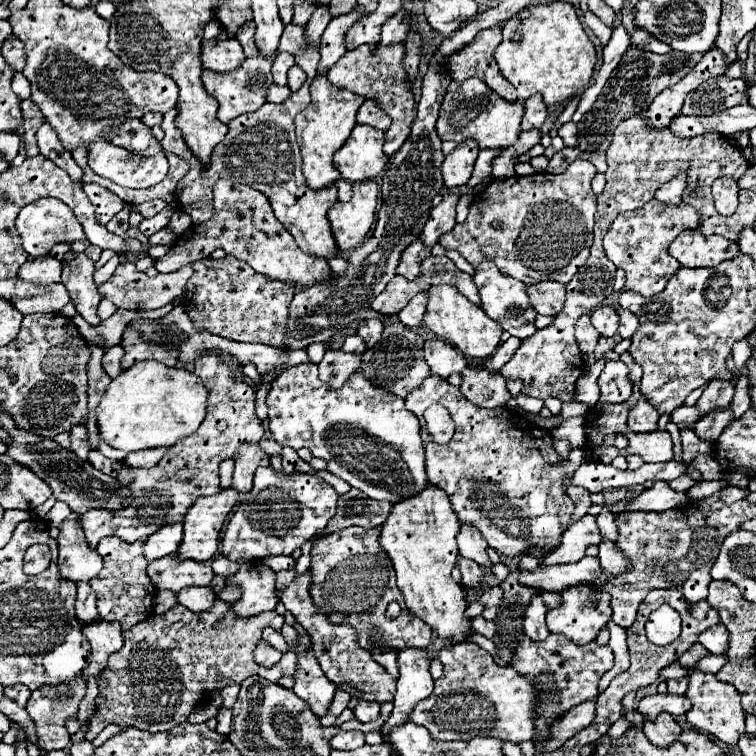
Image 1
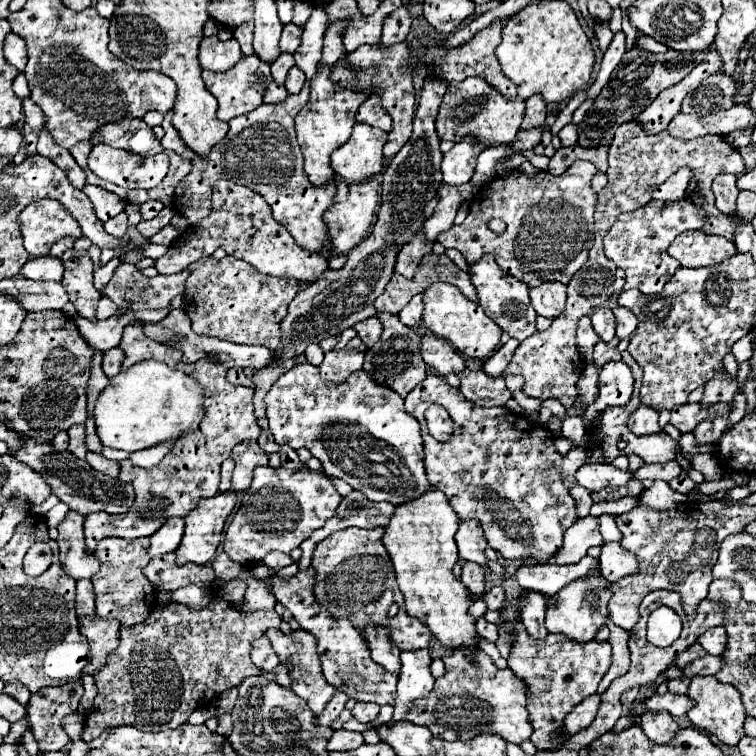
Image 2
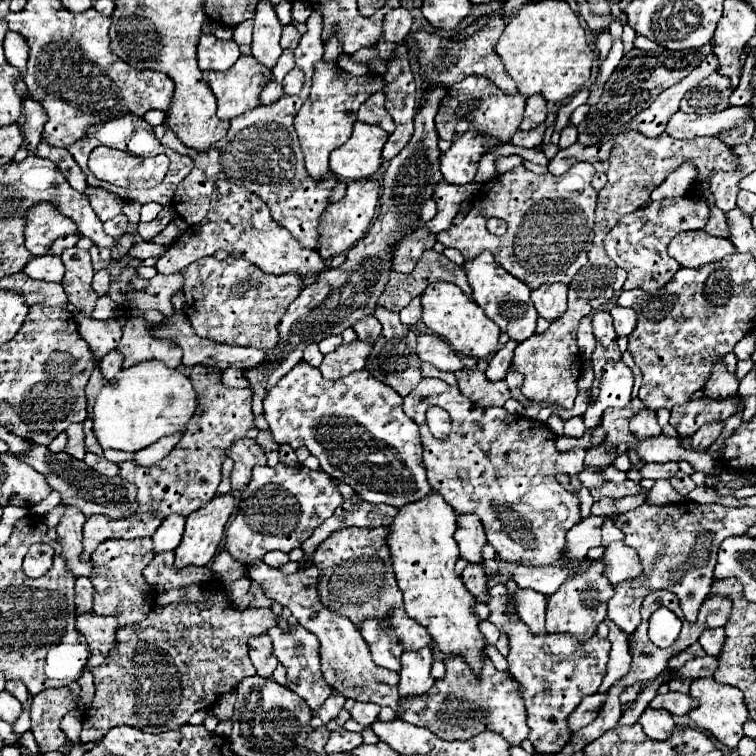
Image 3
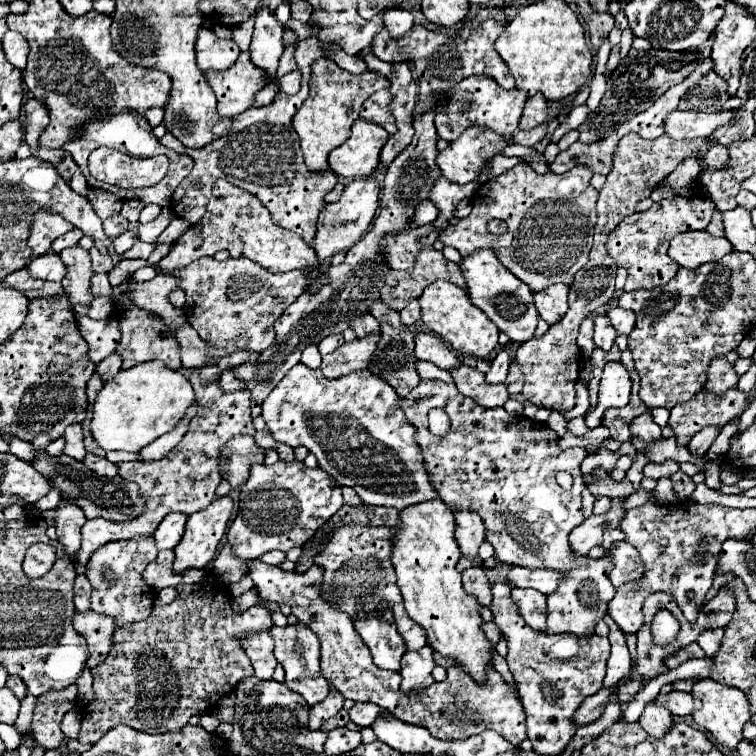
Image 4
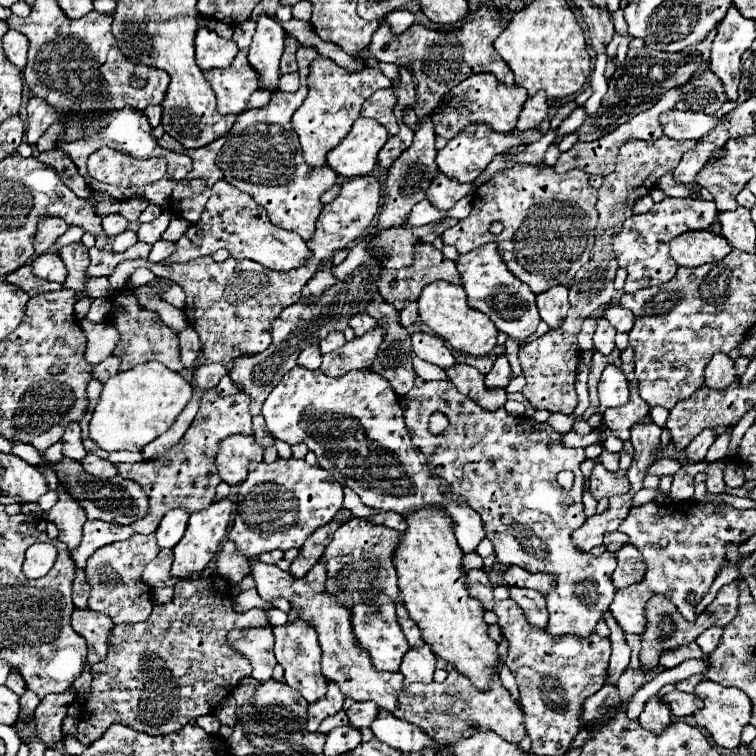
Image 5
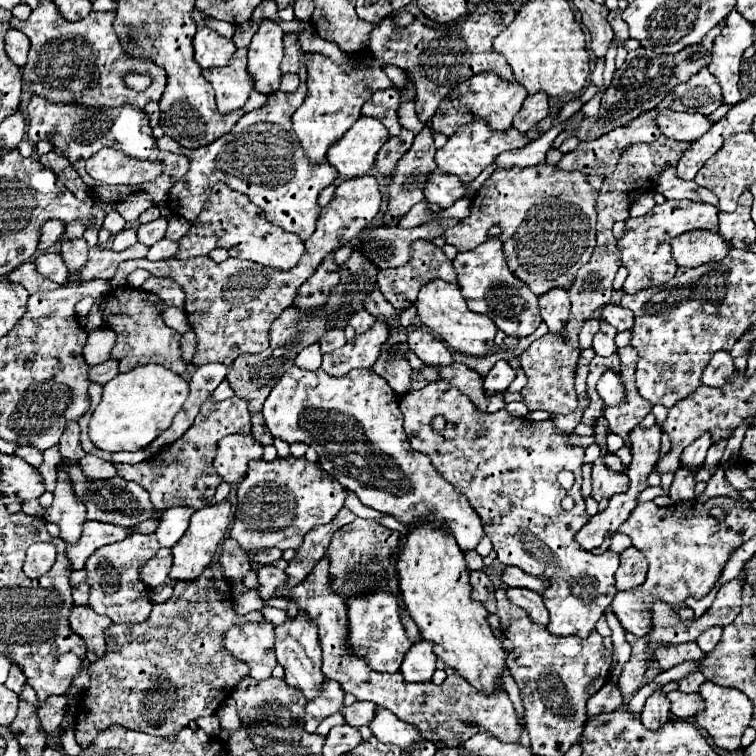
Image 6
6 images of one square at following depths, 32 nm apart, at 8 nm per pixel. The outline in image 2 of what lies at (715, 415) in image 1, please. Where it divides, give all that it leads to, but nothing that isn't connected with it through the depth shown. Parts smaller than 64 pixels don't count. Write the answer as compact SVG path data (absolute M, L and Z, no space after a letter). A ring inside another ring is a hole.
M716 416L714 420L704 420L696 430L694 430L694 438L696 444L716 444L720 440L720 436L724 434L728 424L728 416Z

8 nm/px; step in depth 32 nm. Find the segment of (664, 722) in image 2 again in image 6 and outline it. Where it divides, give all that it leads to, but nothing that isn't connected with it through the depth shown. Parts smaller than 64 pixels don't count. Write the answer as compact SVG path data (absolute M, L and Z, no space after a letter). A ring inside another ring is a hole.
M654 690L642 708L642 722L646 728L660 728L670 718L670 704L662 690Z

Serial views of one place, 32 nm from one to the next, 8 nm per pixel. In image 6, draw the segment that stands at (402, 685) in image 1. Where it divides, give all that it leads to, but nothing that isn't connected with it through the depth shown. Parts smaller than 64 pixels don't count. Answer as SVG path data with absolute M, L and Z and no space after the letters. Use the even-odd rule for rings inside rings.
M426 640L416 642L406 652L406 658L400 668L406 682L430 682L434 670L436 670L436 654L432 644L428 644Z

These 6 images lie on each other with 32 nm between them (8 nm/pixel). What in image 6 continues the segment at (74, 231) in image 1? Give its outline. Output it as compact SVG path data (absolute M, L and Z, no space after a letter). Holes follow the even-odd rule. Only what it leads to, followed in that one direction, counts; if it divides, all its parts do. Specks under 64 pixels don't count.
M48 220L44 226L42 226L42 238L40 238L40 244L38 248L40 250L46 250L48 246L52 246L54 242L58 242L64 234L64 224L60 220Z

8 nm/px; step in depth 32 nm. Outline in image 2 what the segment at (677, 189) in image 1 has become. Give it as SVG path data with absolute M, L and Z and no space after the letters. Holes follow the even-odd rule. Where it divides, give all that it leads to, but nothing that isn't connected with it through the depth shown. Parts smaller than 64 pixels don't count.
M680 168L664 184L660 184L660 188L656 188L656 192L652 192L652 199L680 200L680 198L684 198L690 178L692 178L692 168Z

